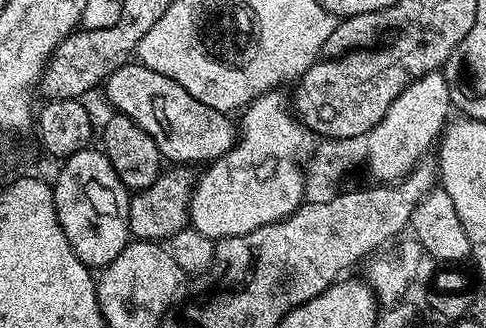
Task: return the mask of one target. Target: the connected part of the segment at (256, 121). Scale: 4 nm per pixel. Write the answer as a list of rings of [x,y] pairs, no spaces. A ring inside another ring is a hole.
[[[265,90],[254,95],[249,107],[239,116],[239,135],[233,149],[212,161],[204,169],[202,176],[196,177],[193,197],[189,203],[189,222],[198,232],[212,240],[226,240],[239,234],[251,234],[263,226],[284,220],[301,207],[306,199],[304,184],[306,173],[301,168],[304,160],[312,157],[315,145],[315,133],[297,119],[288,95],[281,90]]]

